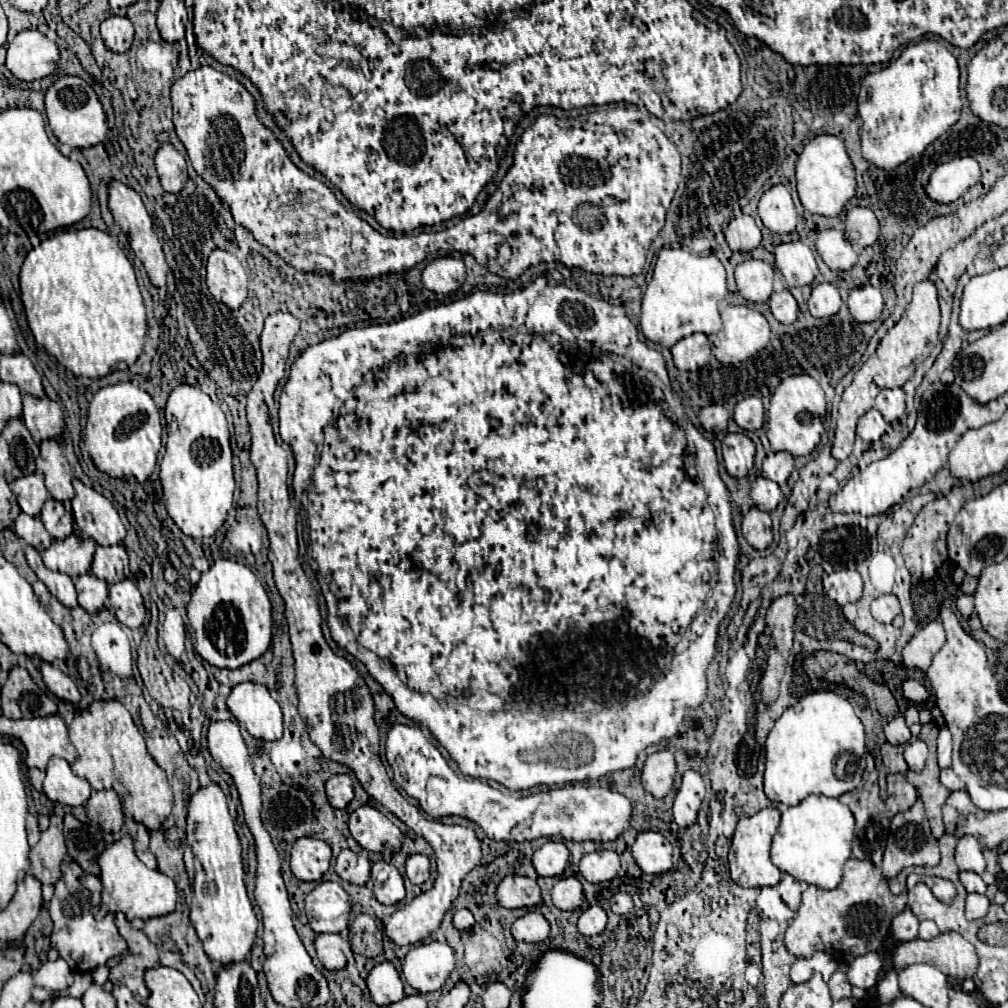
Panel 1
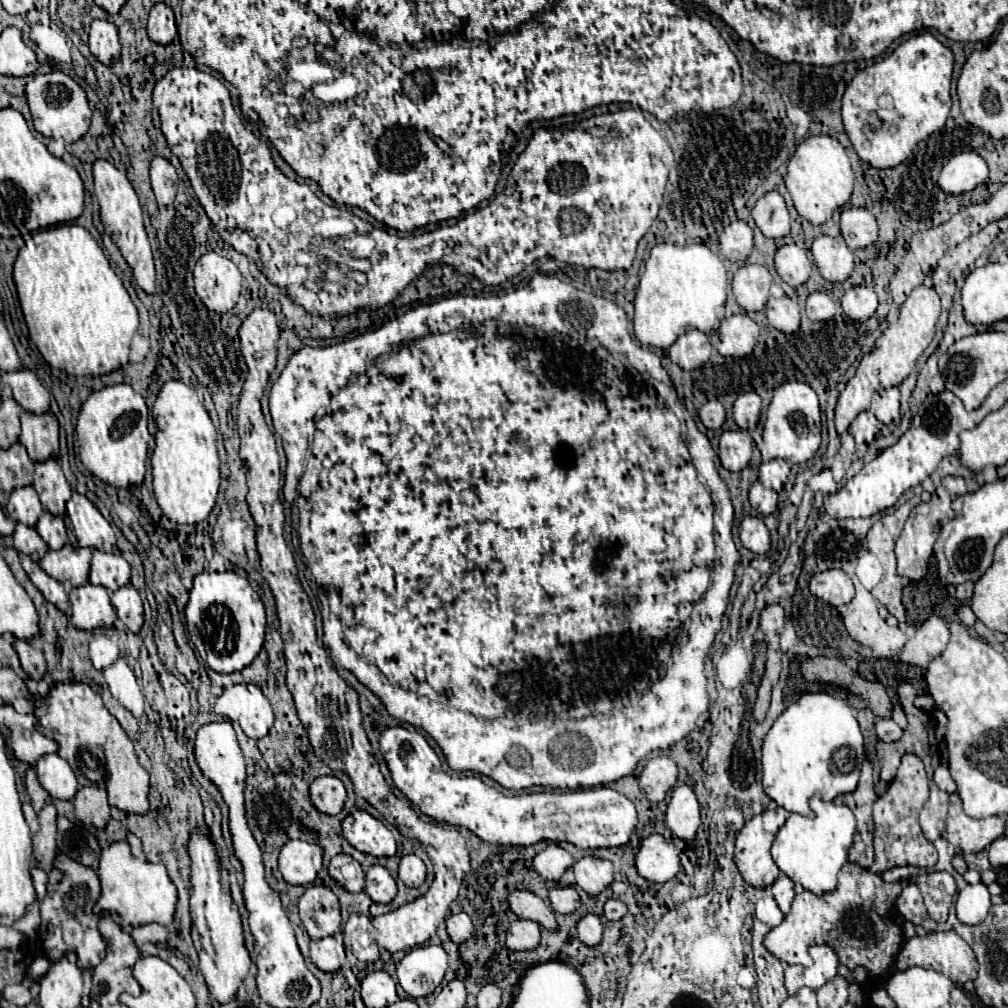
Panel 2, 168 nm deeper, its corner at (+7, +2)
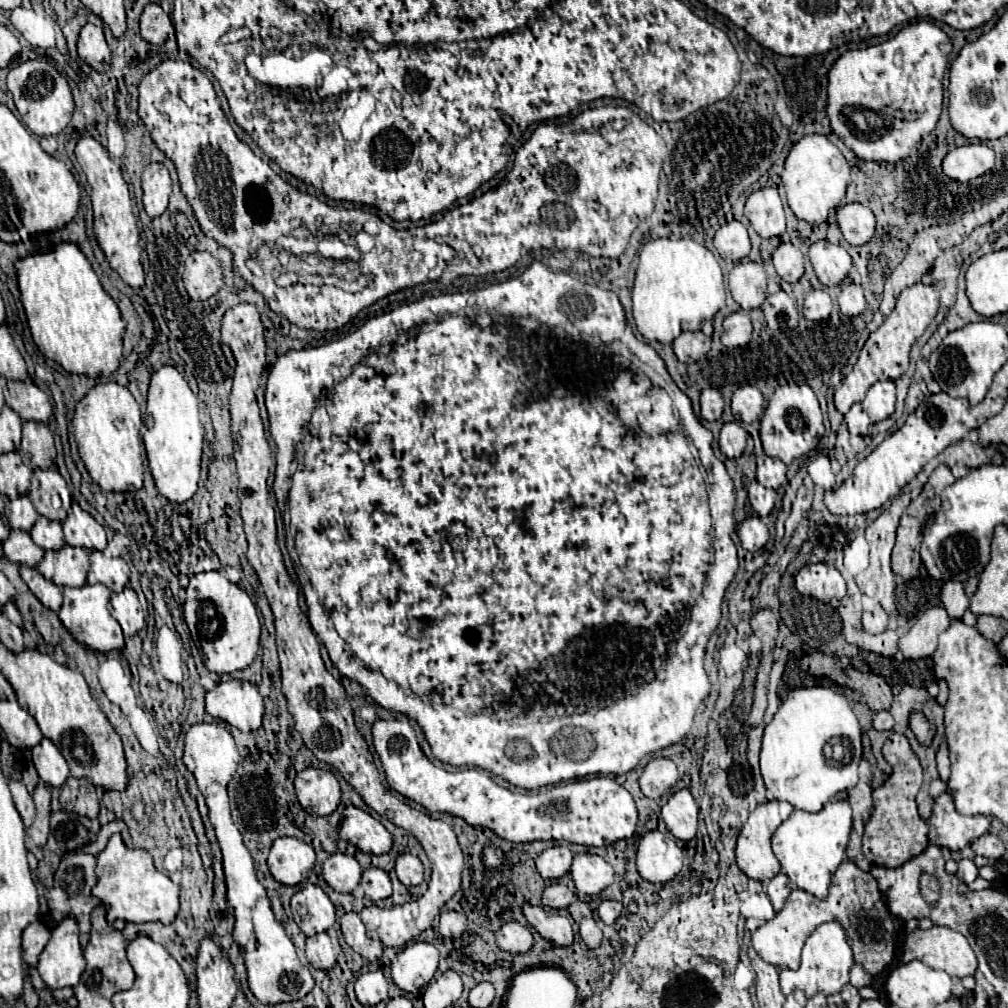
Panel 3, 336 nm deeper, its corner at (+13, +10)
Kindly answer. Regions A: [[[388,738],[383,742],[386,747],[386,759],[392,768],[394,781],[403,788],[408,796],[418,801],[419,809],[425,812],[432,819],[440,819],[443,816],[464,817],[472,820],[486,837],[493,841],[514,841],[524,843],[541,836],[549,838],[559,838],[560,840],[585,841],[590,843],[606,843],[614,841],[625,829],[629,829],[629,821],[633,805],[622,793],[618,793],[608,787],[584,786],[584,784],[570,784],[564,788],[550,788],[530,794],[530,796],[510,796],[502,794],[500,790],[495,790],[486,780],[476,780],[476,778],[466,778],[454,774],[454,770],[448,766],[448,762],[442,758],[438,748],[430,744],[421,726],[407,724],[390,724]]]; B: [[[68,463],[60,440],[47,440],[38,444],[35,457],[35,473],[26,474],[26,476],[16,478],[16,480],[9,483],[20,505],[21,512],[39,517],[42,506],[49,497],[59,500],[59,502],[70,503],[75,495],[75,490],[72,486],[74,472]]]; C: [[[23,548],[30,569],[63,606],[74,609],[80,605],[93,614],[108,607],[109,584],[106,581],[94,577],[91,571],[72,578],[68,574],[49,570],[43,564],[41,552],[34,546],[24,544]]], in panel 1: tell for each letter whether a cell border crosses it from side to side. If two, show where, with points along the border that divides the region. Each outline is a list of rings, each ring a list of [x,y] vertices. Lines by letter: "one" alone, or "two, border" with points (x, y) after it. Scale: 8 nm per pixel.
A: one
B: two, border (35, 473), (42, 479), (49, 496)
C: two, border (74, 578), (72, 583), (75, 587), (78, 605)

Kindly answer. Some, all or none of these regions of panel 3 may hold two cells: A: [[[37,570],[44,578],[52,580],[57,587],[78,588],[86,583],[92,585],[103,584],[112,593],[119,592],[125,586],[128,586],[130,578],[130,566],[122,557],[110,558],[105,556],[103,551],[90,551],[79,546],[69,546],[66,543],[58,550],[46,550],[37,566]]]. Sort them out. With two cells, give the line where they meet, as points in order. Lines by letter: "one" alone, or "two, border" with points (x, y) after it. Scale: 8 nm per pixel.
A: two, border (90, 551), (89, 567), (86, 582)

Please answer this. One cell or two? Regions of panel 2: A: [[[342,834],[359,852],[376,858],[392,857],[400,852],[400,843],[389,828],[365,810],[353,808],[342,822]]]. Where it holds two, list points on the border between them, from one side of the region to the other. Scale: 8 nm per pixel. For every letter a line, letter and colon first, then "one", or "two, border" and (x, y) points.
A: one

